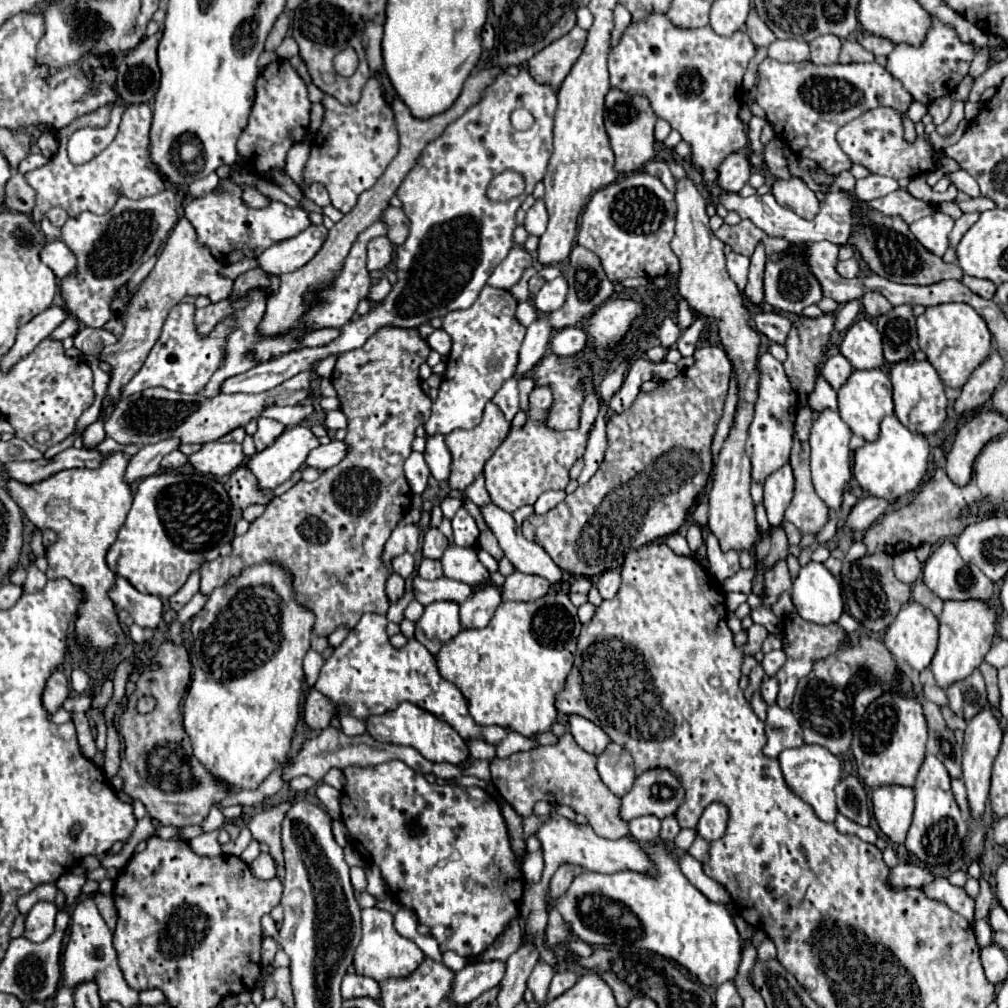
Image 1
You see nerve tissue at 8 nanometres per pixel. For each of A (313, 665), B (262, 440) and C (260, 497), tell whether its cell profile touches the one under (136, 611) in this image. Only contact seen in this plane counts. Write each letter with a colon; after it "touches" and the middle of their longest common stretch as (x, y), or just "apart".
A: apart
B: apart
C: apart

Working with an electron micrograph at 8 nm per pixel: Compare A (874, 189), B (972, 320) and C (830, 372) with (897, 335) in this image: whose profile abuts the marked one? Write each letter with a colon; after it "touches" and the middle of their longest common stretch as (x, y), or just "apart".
A: apart
B: touches (916, 333)
C: apart

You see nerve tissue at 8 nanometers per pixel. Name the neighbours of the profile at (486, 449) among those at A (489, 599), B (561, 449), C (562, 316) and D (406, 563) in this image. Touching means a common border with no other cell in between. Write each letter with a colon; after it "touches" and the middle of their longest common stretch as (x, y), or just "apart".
A: apart
B: touches (495, 451)
C: apart
D: apart

